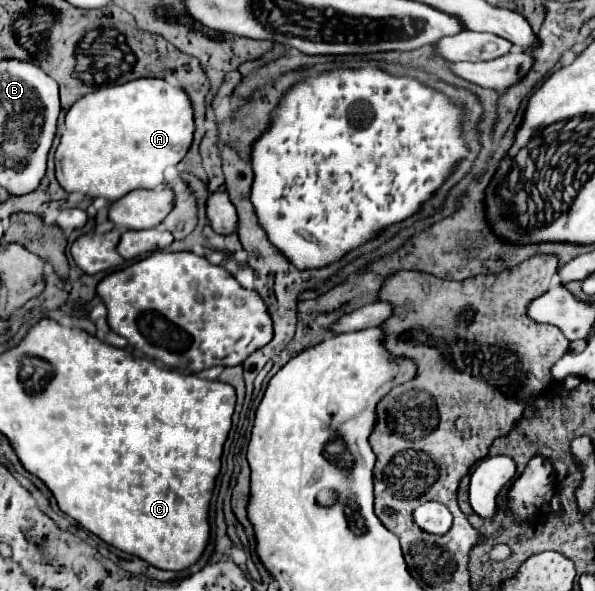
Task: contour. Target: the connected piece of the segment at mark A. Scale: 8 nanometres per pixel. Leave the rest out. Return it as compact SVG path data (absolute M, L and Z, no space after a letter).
M133 79L125 85L101 89L73 103L65 115L65 131L55 151L55 173L69 193L79 191L91 197L117 201L135 189L155 189L163 183L163 171L177 165L189 151L195 135L195 113L183 87L173 87L165 79Z

